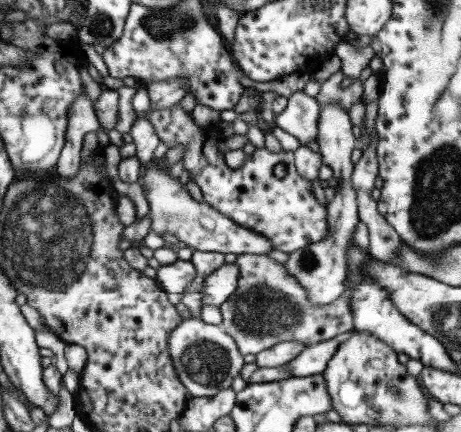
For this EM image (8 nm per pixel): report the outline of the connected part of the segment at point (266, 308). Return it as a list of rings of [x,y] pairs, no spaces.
[[[239,255],[237,289],[220,305],[221,326],[236,341],[242,355],[257,355],[282,341],[300,341],[307,346],[333,339],[354,330],[351,294],[355,282],[344,281],[343,293],[334,302],[321,307],[308,300],[307,290],[288,274],[287,268],[266,255]]]

